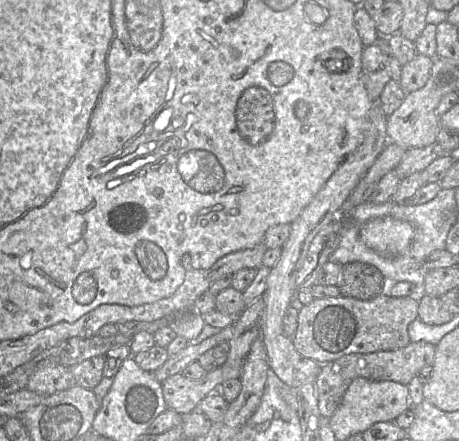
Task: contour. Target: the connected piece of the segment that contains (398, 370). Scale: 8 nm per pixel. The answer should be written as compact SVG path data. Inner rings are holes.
M424 341L410 342L406 347L377 351L371 353L353 353L329 363L321 364L321 370L316 379L318 390L318 407L324 418L331 418L339 407L343 396L352 381L363 377L374 381L394 381L408 385L427 365L433 365L436 346Z

